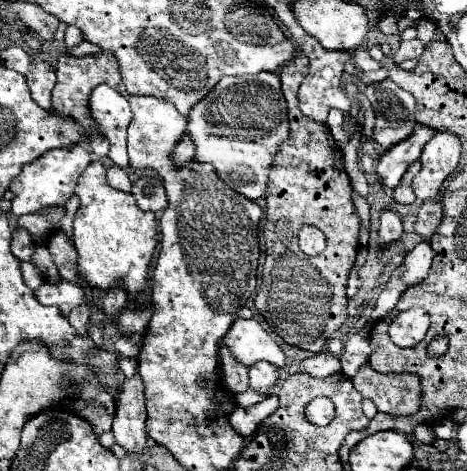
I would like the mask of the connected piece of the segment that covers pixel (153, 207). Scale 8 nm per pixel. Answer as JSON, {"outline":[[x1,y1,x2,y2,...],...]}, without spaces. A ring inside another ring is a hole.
{"outline":[[155,173,141,175,139,179,135,179,131,193,135,195,139,209,143,209,143,211,157,213,167,207,167,191,163,187,161,177]]}

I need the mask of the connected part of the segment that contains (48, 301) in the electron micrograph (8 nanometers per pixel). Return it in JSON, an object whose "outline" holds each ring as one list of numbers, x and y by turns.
{"outline":[[63,281,59,285,51,285,45,283,43,287,39,287,35,291,35,297,43,303,43,305,57,305,63,315,69,315,69,311,81,303,85,303,83,293,71,293,71,283]]}

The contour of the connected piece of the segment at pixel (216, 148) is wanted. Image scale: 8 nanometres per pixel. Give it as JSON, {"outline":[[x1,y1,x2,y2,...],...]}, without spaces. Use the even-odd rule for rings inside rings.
{"outline":[[273,73,223,77,213,91,189,113,187,133,195,141,195,161,211,163,219,177,247,199,267,197,267,175,275,165,275,151,287,141,289,119,281,83]]}

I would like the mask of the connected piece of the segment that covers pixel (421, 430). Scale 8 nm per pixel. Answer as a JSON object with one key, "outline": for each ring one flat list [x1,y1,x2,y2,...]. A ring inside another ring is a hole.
{"outline":[[415,427,413,435,415,435,417,441,421,441,421,443,425,443,425,445,433,445,435,439,437,439,433,427]]}

